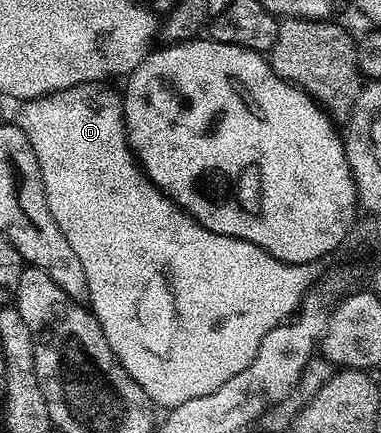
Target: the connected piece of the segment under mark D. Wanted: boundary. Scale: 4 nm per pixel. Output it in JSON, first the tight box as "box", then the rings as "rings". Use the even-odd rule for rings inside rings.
{"box":[17,82,312,408],"rings":[[[86,82],[24,102],[18,107],[20,110],[17,125],[25,132],[25,136],[29,136],[29,144],[33,144],[33,152],[41,168],[41,180],[45,188],[45,200],[49,204],[49,212],[53,212],[53,220],[57,220],[57,228],[65,232],[65,240],[69,240],[73,252],[77,252],[77,260],[81,260],[81,268],[85,268],[85,280],[89,284],[87,293],[89,309],[94,314],[97,324],[101,324],[101,332],[105,332],[105,340],[109,340],[109,348],[113,348],[113,356],[117,356],[125,372],[129,372],[129,376],[133,376],[133,380],[141,384],[141,388],[151,397],[156,407],[172,408],[184,404],[185,400],[193,400],[197,396],[209,396],[209,392],[217,392],[217,388],[221,388],[225,380],[237,376],[237,372],[245,372],[245,368],[253,364],[253,360],[259,354],[261,340],[265,340],[265,336],[273,332],[273,328],[288,321],[303,303],[303,298],[312,285],[312,267],[310,265],[294,266],[277,260],[249,240],[209,232],[209,228],[196,222],[172,198],[158,190],[147,179],[146,172],[140,168],[135,161],[135,155],[131,153],[131,146],[127,143],[123,100],[118,89],[110,90],[109,87],[110,85],[102,82]]]}

